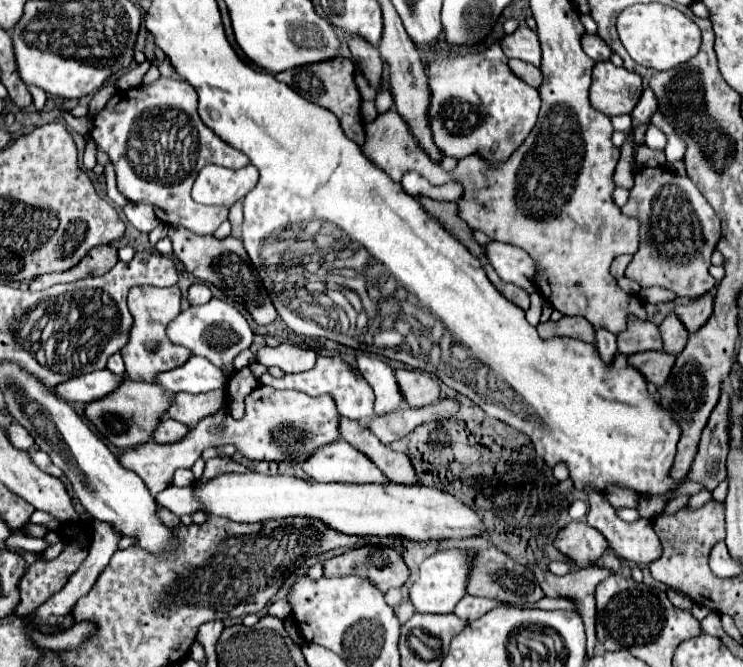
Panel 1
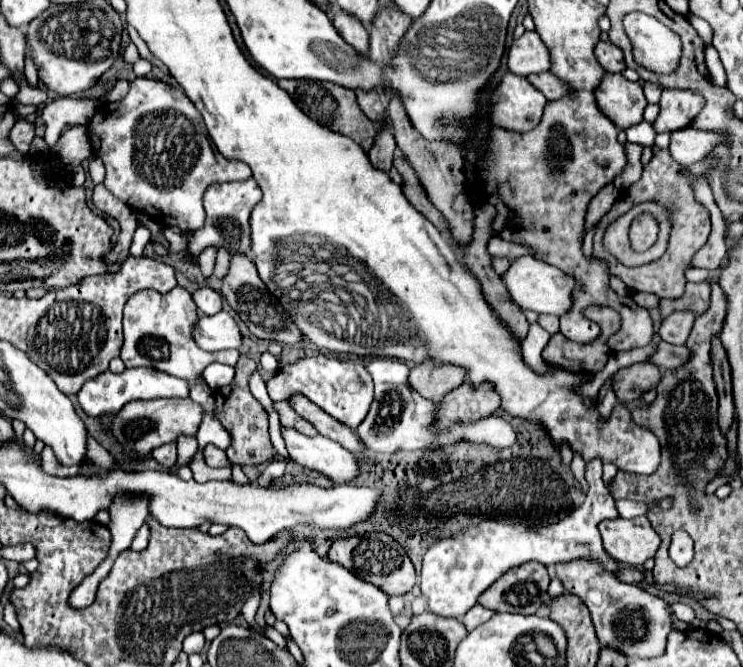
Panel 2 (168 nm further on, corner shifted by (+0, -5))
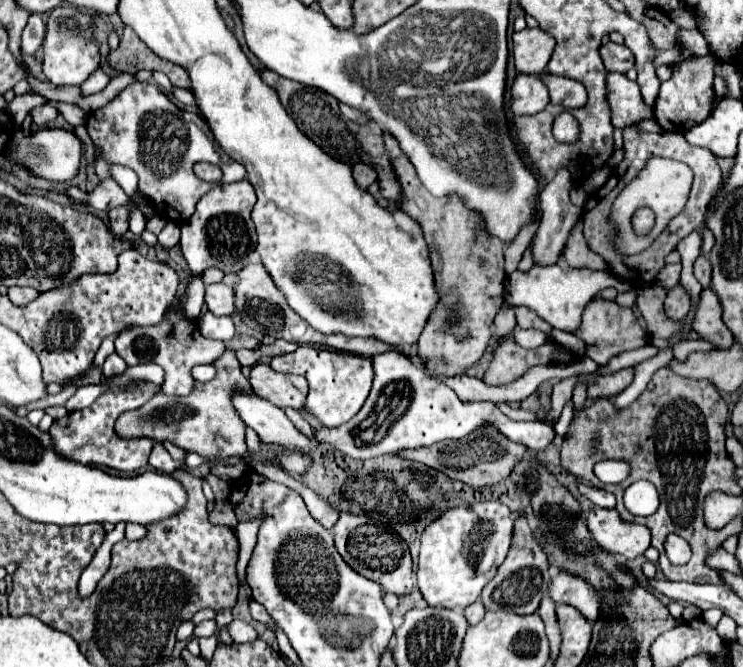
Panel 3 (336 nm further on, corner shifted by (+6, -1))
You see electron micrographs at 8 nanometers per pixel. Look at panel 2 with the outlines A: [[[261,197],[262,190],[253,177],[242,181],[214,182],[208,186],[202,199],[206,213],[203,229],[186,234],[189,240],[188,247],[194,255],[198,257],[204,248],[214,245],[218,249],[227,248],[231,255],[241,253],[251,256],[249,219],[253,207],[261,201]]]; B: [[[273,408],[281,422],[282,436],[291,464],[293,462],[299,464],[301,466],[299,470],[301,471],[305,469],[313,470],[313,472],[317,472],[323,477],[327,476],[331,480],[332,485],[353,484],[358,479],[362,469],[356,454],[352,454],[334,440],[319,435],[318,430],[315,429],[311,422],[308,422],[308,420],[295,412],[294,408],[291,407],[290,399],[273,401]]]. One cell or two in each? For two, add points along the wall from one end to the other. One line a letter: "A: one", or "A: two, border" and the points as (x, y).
A: one
B: two, border (282, 428), (291, 427), (308, 436), (318, 435)

